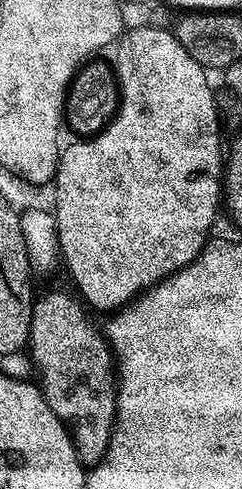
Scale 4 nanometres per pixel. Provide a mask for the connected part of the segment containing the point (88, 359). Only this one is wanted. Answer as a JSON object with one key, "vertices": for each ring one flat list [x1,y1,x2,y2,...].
{"vertices":[[45,295,34,302,27,351,35,367,37,365,41,370,39,386,45,393,47,405,51,405,61,422,71,429,79,461,86,468,92,469,107,453,113,422,117,419,115,361,102,334,98,330,96,332,85,317,86,308,76,298,73,299,67,295]]}

